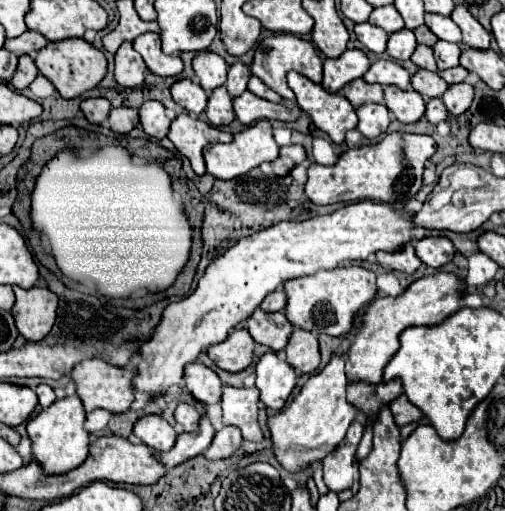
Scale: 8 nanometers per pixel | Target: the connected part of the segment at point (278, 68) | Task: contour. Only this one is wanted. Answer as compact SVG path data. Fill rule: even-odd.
M280 33L262 39L260 47L256 49L254 63L252 63L252 73L260 77L270 89L274 89L282 99L294 99L294 91L286 83L286 73L288 71L298 71L300 75L306 75L310 81L320 83L322 81L322 59L312 47L310 41L304 41L292 33Z

